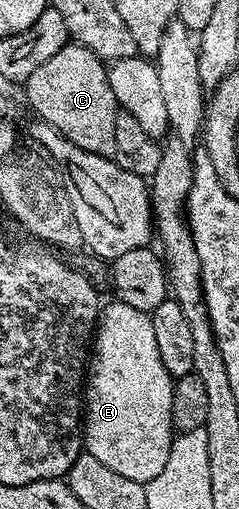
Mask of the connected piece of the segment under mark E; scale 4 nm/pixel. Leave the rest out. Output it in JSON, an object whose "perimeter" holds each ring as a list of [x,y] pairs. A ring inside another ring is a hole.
{"perimeter":[[[119,300],[101,309],[94,331],[94,353],[86,370],[86,385],[82,390],[82,442],[94,460],[102,460],[106,468],[126,476],[126,480],[148,482],[162,472],[170,456],[174,439],[172,425],[173,377],[158,356],[152,319],[145,311],[130,308]]]}

